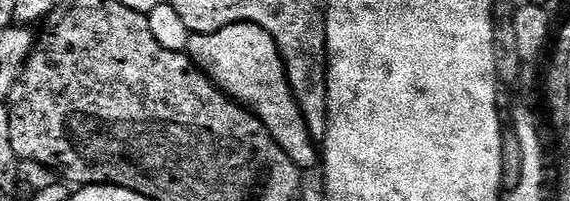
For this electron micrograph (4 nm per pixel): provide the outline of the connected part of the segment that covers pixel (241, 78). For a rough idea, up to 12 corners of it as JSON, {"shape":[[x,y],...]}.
{"shape":[[270,32],[189,33],[186,53],[301,172],[322,158]]}

